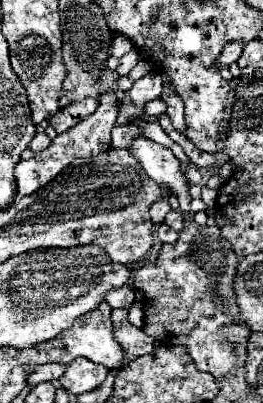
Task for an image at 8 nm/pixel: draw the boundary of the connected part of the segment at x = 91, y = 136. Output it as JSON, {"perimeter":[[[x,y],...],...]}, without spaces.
{"perimeter":[[[112,91],[104,93],[102,99],[100,99],[100,105],[96,107],[96,111],[82,119],[78,125],[74,125],[72,129],[68,129],[66,133],[60,133],[56,135],[56,139],[52,139],[52,145],[46,149],[46,151],[40,151],[36,153],[32,159],[26,159],[26,161],[20,161],[16,165],[16,189],[18,189],[18,197],[26,197],[26,195],[32,195],[34,191],[42,189],[46,183],[50,183],[66,165],[72,163],[72,159],[76,158],[90,158],[104,153],[110,149],[110,131],[116,123],[116,117],[118,117],[118,99]]]}

